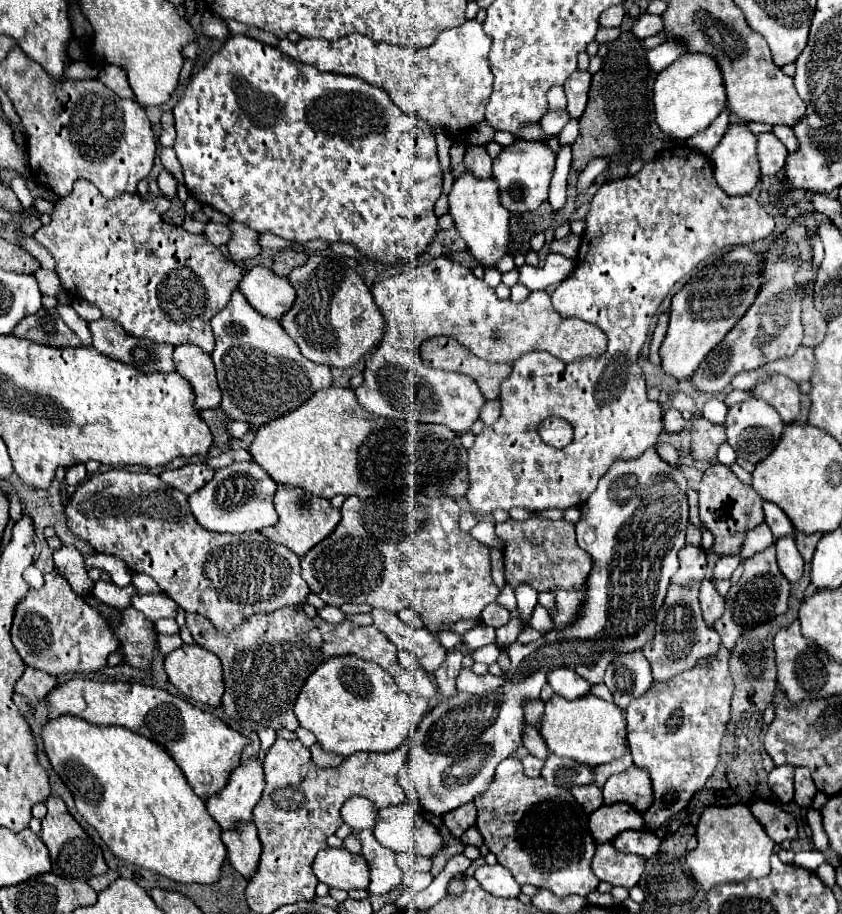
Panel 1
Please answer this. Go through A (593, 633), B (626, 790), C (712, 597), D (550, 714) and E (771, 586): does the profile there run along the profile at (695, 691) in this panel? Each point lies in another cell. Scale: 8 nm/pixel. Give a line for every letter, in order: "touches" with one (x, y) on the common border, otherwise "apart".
A: apart
B: touches (651, 783)
C: apart
D: touches (626, 727)
E: touches (725, 648)

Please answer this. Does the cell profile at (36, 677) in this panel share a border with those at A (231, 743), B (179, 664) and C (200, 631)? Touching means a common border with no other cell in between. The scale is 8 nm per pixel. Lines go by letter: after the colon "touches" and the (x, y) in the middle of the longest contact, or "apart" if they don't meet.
A: touches (49, 690)
B: apart
C: apart

